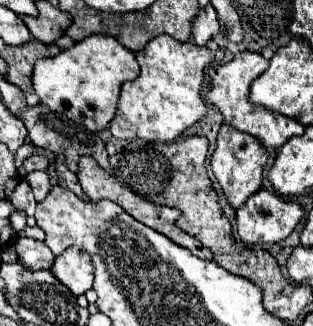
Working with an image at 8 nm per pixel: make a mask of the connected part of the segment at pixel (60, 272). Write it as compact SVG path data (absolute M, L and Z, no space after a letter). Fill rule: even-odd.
M67 249L63 251L53 267L51 267L51 273L75 295L83 295L85 291L89 291L93 287L93 265L91 265L91 257L89 253L83 253L81 249Z

